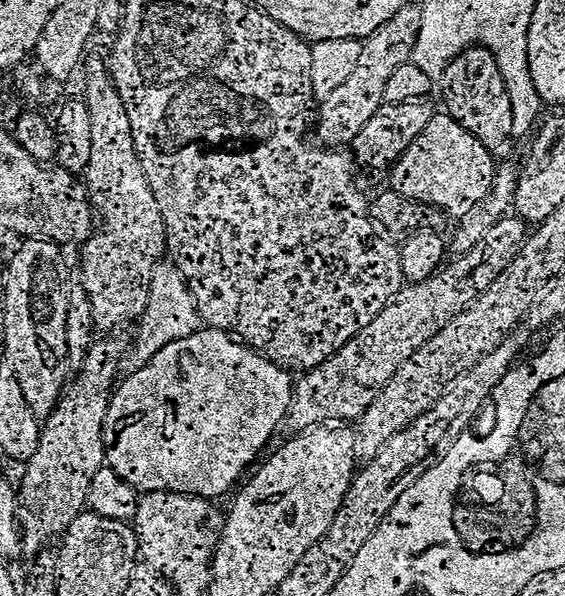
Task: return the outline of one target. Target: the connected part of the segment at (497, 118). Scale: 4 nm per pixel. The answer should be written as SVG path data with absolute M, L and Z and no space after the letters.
M471 47L460 55L455 62L447 68L449 75L449 111L448 114L459 126L475 136L480 143L490 149L505 151L515 140L515 128L513 125L513 102L509 96L509 80L499 67L499 61L487 47Z

